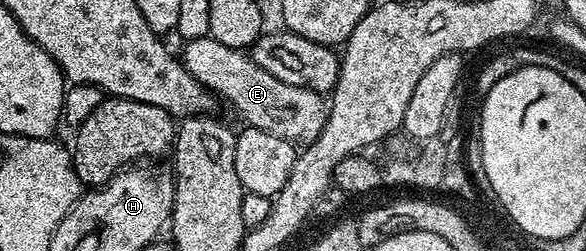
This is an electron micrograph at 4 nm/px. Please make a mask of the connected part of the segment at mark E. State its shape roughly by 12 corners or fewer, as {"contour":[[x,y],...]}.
{"contour":[[210,35],[181,61],[246,125],[292,144],[322,132],[320,93]]}

